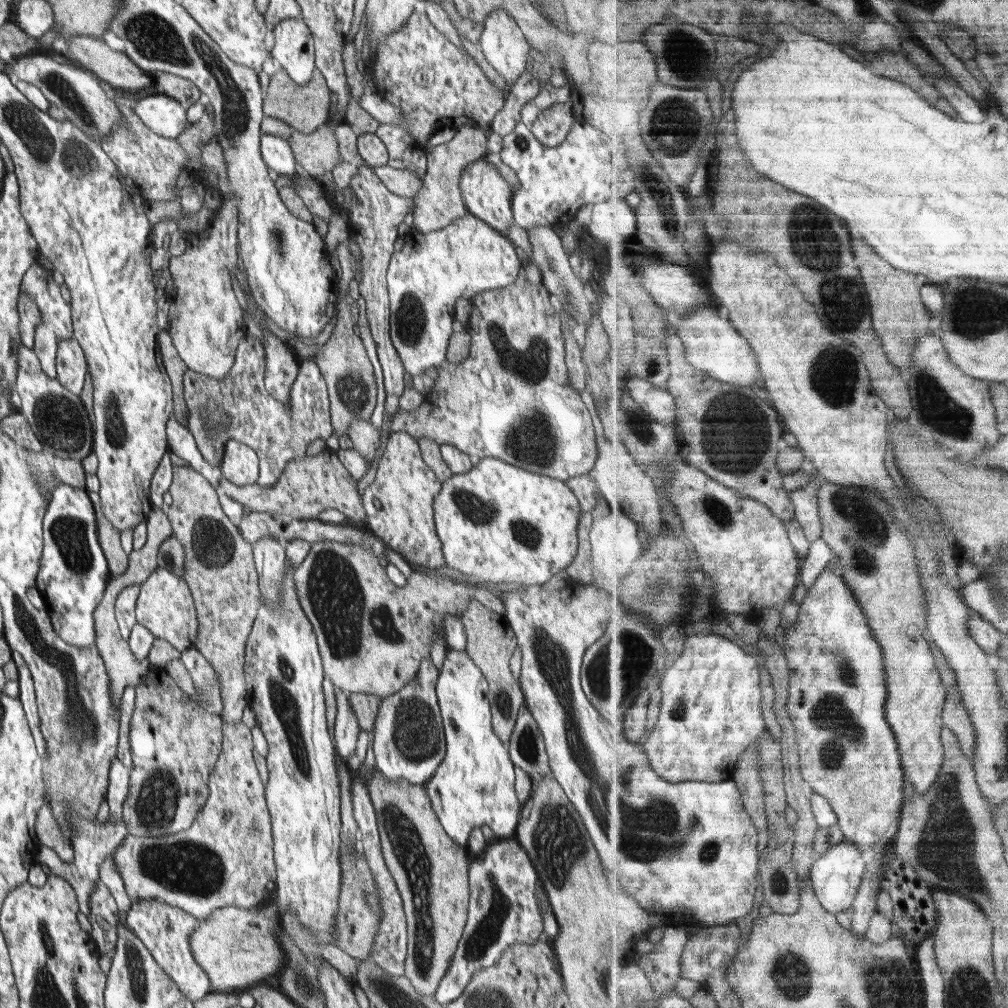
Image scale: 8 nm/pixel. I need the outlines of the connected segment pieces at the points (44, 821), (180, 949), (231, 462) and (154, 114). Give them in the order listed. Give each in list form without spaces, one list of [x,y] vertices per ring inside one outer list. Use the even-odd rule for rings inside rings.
[[[42,806],[37,811],[35,823],[35,834],[39,845],[45,845],[52,849],[64,862],[73,864],[74,852],[70,842],[63,838],[58,829],[57,821],[52,815],[52,810],[48,806]]]
[[[138,897],[127,912],[126,920],[128,927],[137,934],[162,970],[174,979],[188,1000],[200,1000],[209,993],[210,977],[194,959],[191,946],[191,934],[199,926],[199,920],[192,913],[152,897]]]
[[[230,439],[226,442],[221,474],[232,484],[243,487],[258,482],[259,459],[247,444]]]
[[[166,94],[146,96],[136,103],[133,110],[151,132],[164,138],[176,139],[188,127],[187,109]]]

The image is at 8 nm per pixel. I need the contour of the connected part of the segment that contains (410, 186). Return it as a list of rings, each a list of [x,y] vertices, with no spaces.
[[[368,166],[378,178],[384,183],[384,186],[396,194],[396,196],[401,196],[404,199],[413,197],[420,190],[424,180],[420,180],[411,169],[397,169],[388,166],[372,167]]]

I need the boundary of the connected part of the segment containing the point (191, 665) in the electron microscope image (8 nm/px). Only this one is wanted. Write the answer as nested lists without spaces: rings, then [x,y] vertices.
[[[196,648],[181,652],[182,664],[186,666],[192,680],[196,694],[208,706],[208,711],[215,715],[222,715],[222,697],[220,697],[220,679],[212,663]]]

